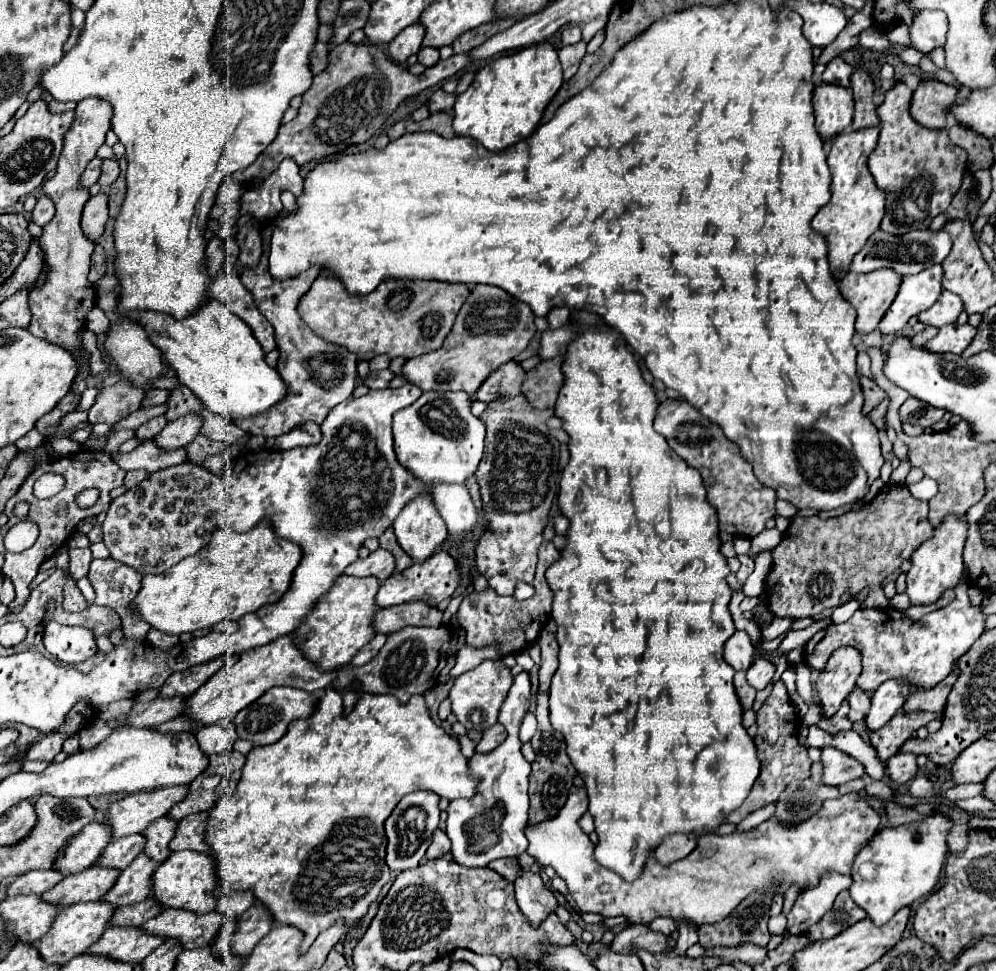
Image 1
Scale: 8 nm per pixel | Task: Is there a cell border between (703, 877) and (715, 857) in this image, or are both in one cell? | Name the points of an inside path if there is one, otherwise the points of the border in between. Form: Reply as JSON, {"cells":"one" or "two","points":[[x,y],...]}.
{"cells":"one","points":[[704,866]]}

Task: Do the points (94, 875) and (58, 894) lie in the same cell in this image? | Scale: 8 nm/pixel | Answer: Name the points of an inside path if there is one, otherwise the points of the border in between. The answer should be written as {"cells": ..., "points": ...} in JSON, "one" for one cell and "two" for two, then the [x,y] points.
{"cells":"one","points":[[73,893]]}

